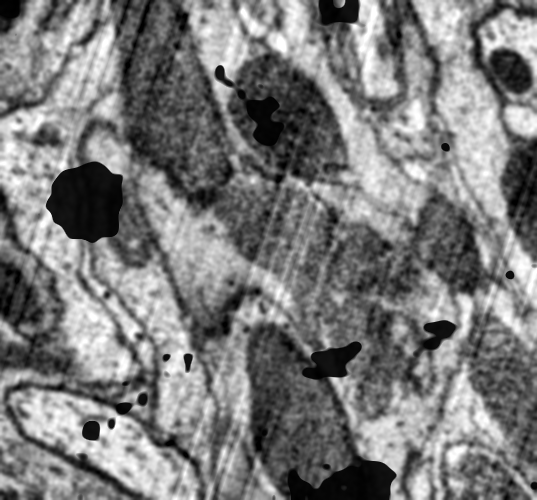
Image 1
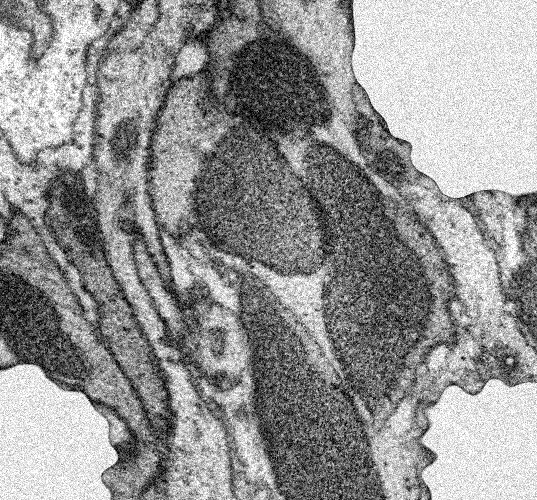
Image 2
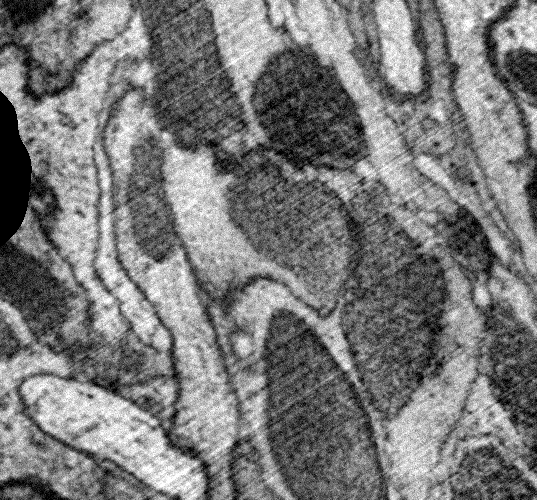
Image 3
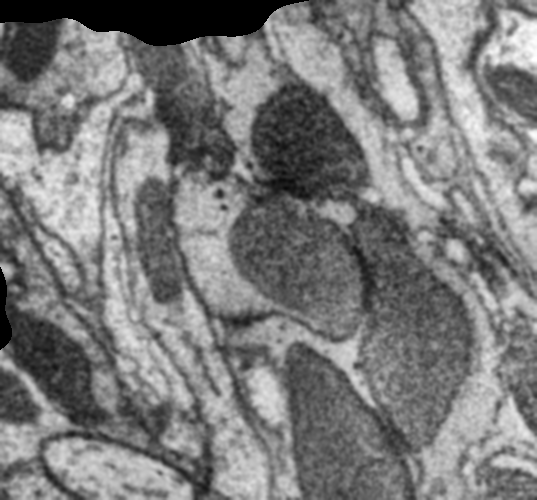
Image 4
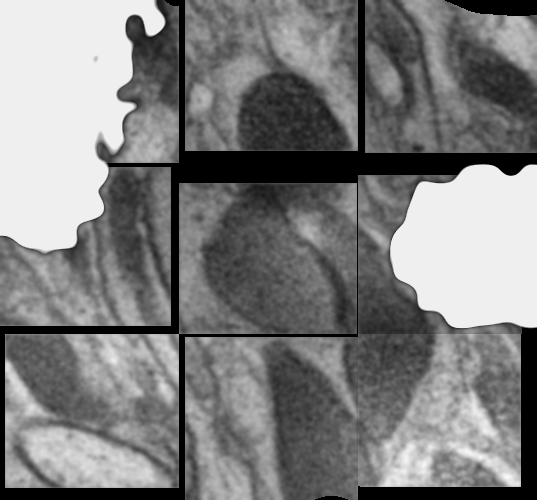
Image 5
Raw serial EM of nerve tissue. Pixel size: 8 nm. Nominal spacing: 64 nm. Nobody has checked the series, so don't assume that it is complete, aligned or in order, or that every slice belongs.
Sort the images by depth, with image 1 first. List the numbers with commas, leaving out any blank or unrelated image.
1, 3, 4, 5, 2

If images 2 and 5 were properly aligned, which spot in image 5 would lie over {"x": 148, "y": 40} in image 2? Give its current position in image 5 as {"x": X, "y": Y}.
{"x": 167, "y": 92}

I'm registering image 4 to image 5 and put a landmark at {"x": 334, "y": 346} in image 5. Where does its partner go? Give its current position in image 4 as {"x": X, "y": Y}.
{"x": 350, "y": 336}

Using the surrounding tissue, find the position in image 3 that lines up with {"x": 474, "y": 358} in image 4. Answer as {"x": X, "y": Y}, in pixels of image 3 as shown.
{"x": 453, "y": 329}

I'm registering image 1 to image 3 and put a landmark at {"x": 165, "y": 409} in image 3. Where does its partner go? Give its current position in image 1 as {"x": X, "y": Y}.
{"x": 148, "y": 412}

